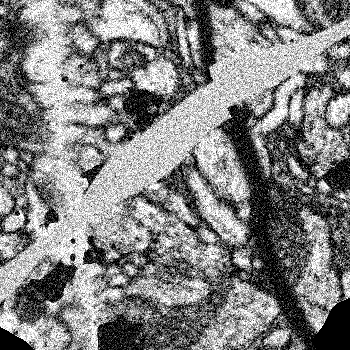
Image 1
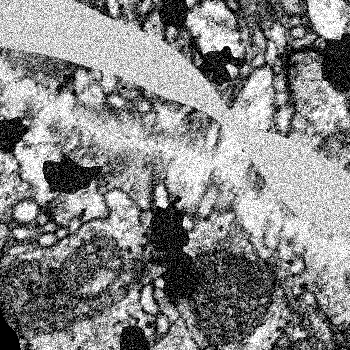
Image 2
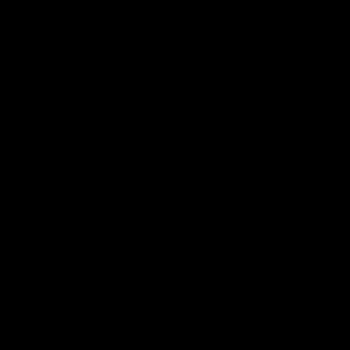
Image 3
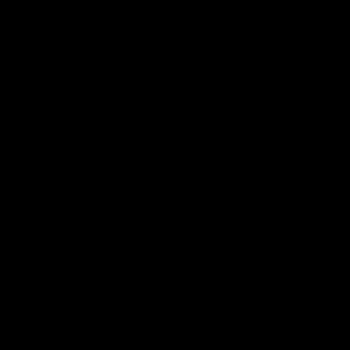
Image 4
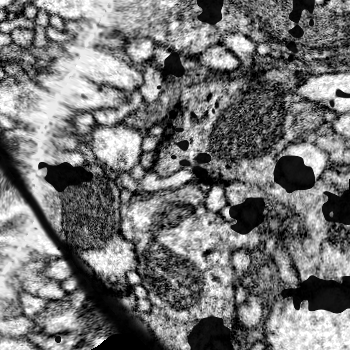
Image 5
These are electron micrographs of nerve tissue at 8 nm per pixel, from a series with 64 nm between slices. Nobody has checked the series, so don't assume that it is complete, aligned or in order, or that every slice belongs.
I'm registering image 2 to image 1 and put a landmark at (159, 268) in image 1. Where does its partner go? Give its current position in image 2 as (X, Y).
(89, 244)

